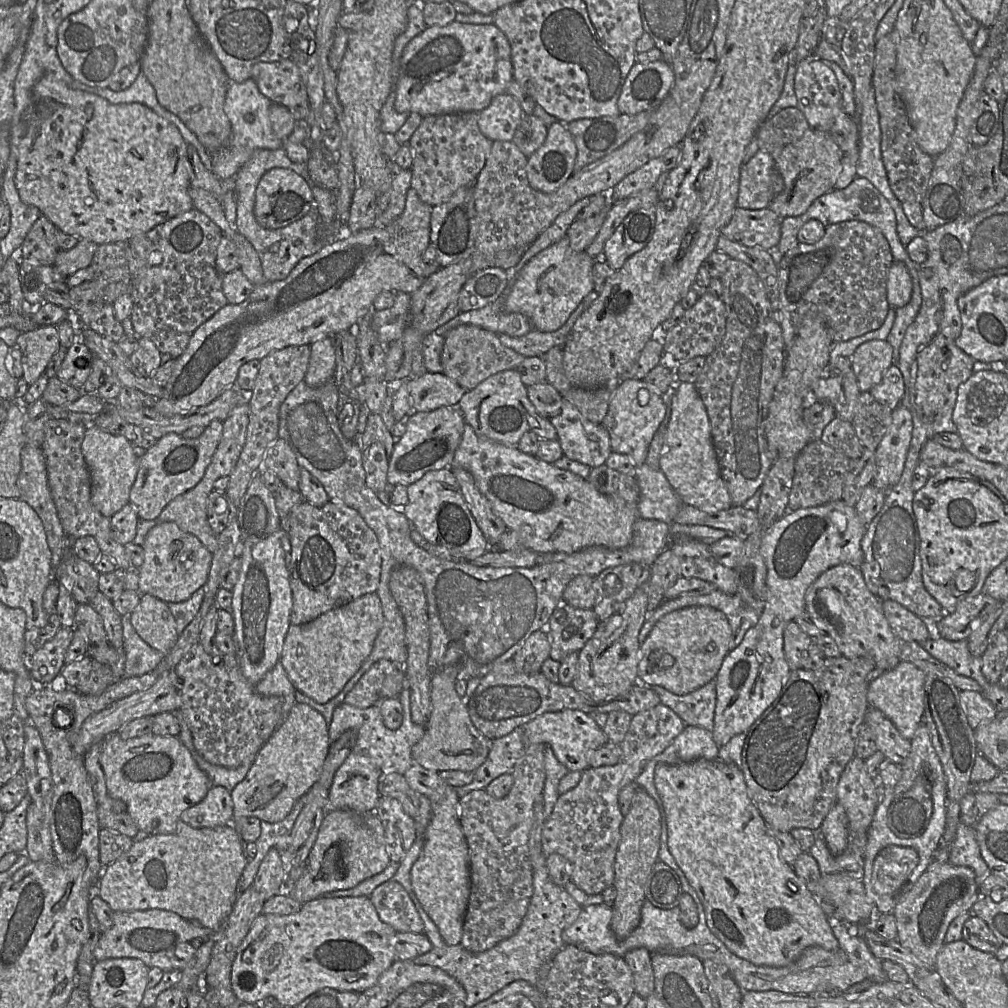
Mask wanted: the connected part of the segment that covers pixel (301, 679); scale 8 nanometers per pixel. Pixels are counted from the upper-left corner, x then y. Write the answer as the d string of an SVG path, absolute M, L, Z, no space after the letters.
M376 593L334 608L313 621L290 625L280 662L296 690L324 704L339 694L370 654L383 624L381 602Z

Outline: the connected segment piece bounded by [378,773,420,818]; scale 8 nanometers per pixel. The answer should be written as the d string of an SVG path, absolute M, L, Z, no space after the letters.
M382 774L378 780L380 795L396 799L402 806L404 812L415 818L419 813L419 794L408 784L402 774Z

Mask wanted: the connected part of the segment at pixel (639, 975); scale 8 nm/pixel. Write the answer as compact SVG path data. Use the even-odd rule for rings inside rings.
M644 947L632 949L624 955L633 975L634 993L644 999L655 991L651 956L652 953Z

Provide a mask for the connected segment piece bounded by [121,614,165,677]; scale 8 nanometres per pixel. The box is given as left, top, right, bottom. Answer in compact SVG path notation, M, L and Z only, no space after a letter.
M131 614L121 616L121 621L126 656L125 676L142 676L153 671L165 655L141 639L131 623Z

